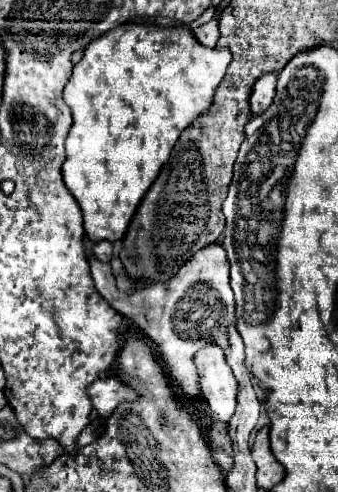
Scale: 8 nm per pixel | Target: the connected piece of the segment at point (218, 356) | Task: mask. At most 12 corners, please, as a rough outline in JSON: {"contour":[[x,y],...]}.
{"contour":[[217,344],[195,358],[203,398],[227,422],[237,380]]}

